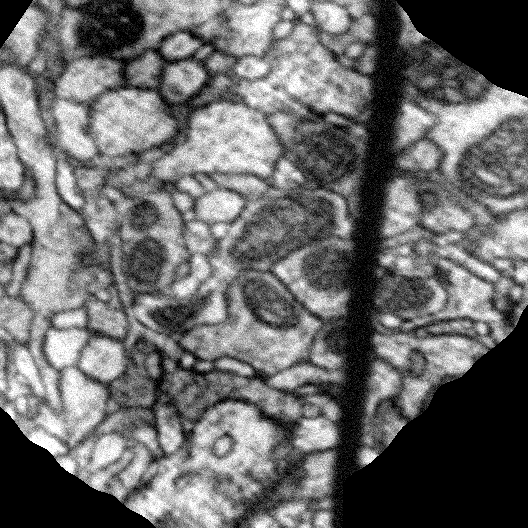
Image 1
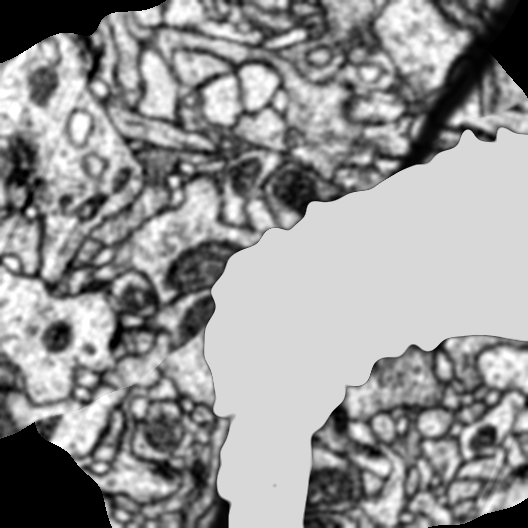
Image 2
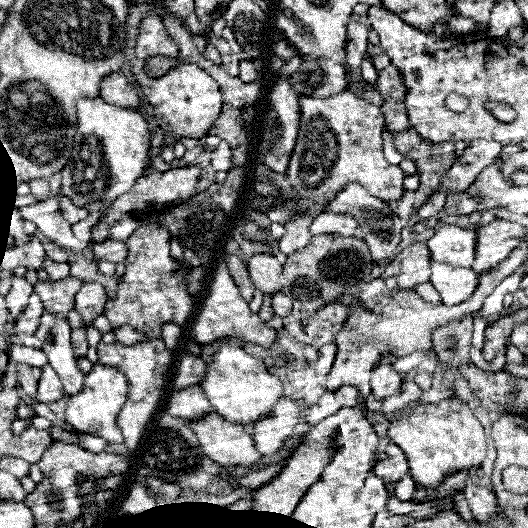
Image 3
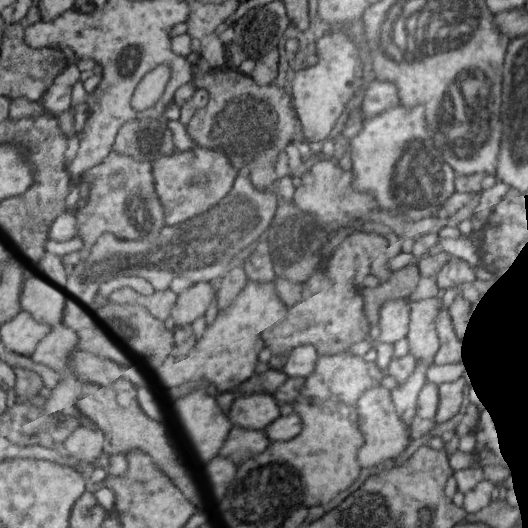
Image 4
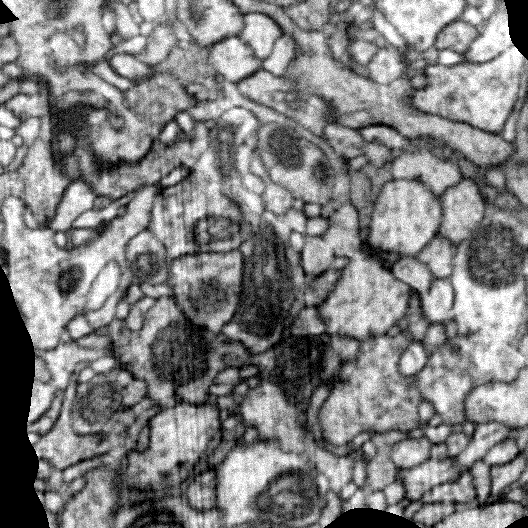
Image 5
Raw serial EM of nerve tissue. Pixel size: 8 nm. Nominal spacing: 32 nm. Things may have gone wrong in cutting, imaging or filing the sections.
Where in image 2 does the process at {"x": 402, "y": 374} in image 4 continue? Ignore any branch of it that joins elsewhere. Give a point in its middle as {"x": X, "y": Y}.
{"x": 468, "y": 414}

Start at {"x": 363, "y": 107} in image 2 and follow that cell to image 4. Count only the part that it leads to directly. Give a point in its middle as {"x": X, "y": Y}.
{"x": 84, "y": 446}

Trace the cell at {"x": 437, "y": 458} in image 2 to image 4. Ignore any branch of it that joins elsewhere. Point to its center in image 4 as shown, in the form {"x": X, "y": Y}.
{"x": 421, "y": 336}

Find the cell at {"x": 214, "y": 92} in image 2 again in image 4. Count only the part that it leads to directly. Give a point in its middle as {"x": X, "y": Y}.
{"x": 43, "y": 301}

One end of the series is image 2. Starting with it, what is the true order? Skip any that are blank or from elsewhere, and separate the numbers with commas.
2, 3, 1, 5, 4

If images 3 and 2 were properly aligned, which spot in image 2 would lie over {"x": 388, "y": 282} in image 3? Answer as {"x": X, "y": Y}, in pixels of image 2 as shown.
{"x": 292, "y": 142}

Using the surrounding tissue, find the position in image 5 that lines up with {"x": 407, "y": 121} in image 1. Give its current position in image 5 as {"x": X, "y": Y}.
{"x": 237, "y": 507}

